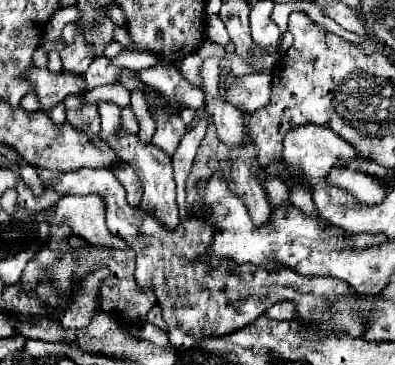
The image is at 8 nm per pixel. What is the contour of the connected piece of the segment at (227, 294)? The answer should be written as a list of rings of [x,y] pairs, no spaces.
[[[81,168],[75,172],[51,172],[37,170],[39,176],[49,182],[53,180],[53,190],[63,194],[99,194],[107,204],[107,228],[111,234],[123,238],[127,246],[131,246],[137,254],[135,280],[141,286],[153,286],[157,302],[163,310],[165,334],[169,344],[177,348],[189,348],[199,344],[209,336],[225,336],[231,334],[255,318],[259,318],[271,304],[281,300],[291,300],[303,320],[313,320],[315,312],[331,308],[331,300],[335,296],[347,294],[351,290],[347,284],[335,278],[303,278],[291,268],[279,266],[273,270],[263,270],[253,264],[235,264],[231,260],[222,260],[219,268],[211,266],[210,260],[201,260],[208,253],[211,238],[217,230],[215,224],[203,222],[203,218],[189,216],[179,224],[175,232],[167,232],[153,216],[143,214],[137,208],[131,208],[125,200],[125,190],[115,178],[111,170],[89,170]]]

